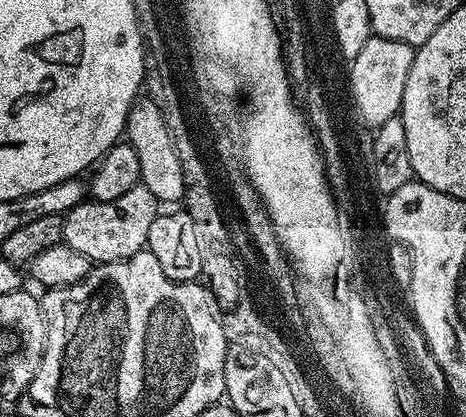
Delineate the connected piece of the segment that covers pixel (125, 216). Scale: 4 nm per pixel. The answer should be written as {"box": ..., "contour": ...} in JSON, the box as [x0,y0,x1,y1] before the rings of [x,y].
{"box":[63,183,158,263],"contour":[[[142,183],[131,187],[131,191],[125,192],[124,195],[119,195],[119,199],[111,199],[110,201],[86,199],[70,213],[65,214],[63,218],[63,241],[75,251],[79,251],[79,255],[87,255],[87,259],[91,263],[122,261],[131,255],[142,252],[148,246],[151,223],[155,223],[158,212],[157,197]]]}

